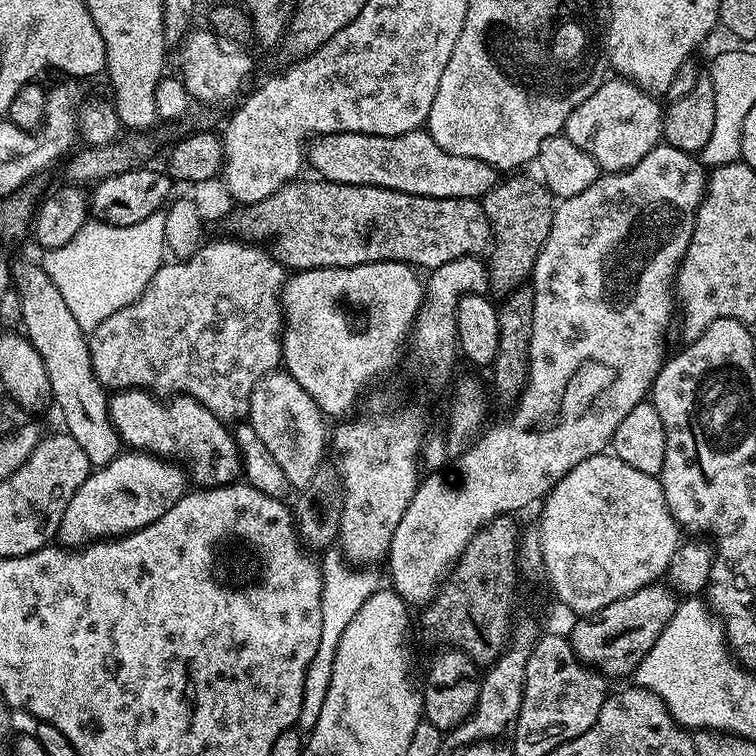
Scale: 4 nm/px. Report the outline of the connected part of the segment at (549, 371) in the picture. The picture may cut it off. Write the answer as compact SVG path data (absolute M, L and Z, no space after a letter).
M661 142L657 144L654 150L650 150L650 154L646 154L646 158L642 158L642 162L638 162L638 166L634 166L625 172L609 172L607 174L601 174L590 186L586 186L586 190L582 190L582 194L574 194L568 200L560 200L559 203L555 205L552 214L550 234L546 238L544 245L540 247L540 253L534 262L530 277L530 286L534 291L536 291L536 293L534 294L534 330L532 331L532 337L530 338L530 358L528 359L528 384L524 387L523 392L520 393L518 399L515 401L514 407L516 407L516 409L513 410L512 417L510 417L505 424L496 424L493 428L485 427L473 444L469 446L469 449L462 453L461 456L453 459L450 466L445 467L443 471L429 471L427 475L421 479L420 485L416 487L414 498L410 498L410 506L406 506L406 514L402 514L402 522L398 522L398 526L394 530L392 541L390 542L390 550L386 557L386 565L388 564L390 578L392 580L390 581L391 587L393 588L393 591L404 599L405 603L412 606L415 606L415 604L417 604L417 606L427 604L436 595L436 589L443 583L443 580L451 571L456 560L462 554L462 550L466 550L470 538L474 538L474 534L479 530L479 528L486 527L491 520L498 518L499 516L517 514L516 512L522 511L523 508L530 507L535 500L536 503L543 501L544 497L551 492L554 485L556 485L563 476L570 474L570 470L574 470L574 466L578 466L578 462L586 462L586 458L601 455L601 453L611 445L612 439L614 438L614 430L618 430L619 424L622 423L622 418L626 418L626 414L630 414L630 410L634 410L634 406L645 403L646 397L651 393L652 383L655 382L656 376L664 366L666 359L666 353L664 353L664 335L667 334L668 327L670 327L671 324L674 324L674 281L676 279L676 271L680 269L682 258L690 246L690 238L692 237L692 231L694 230L696 211L702 202L707 187L708 178L706 175L705 165L701 164L699 159L697 159L693 153L683 152L674 146L670 146L667 142Z

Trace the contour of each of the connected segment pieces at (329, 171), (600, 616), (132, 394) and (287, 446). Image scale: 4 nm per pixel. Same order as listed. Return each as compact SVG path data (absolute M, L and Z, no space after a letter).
M423 129L396 136L335 132L317 137L307 149L306 160L321 179L335 184L374 185L418 197L481 199L500 180L497 169L488 163L442 150Z
M667 583L642 586L626 598L618 598L610 602L610 606L602 606L602 610L581 615L577 619L580 621L570 631L572 649L580 661L597 672L603 672L605 677L631 677L642 658L650 654L654 642L658 642L658 634L662 634L670 618L674 618L677 603L677 593Z
M142 388L116 390L111 393L108 413L114 430L129 449L147 452L173 462L182 462L191 483L201 489L220 488L224 484L231 484L241 479L242 465L235 435L225 421L219 420L210 410L206 410L206 406L202 406L202 402L198 402L192 396L176 394L171 398L161 398Z
M277 370L256 383L256 389L252 391L252 397L248 403L246 420L247 423L254 426L254 430L258 430L258 438L262 438L262 442L266 442L266 450L270 450L270 454L274 454L278 466L282 466L289 485L296 490L305 488L310 482L310 478L314 478L314 474L326 460L326 456L324 456L324 448L326 452L326 432L324 436L326 417L314 402L314 398L310 398L310 394L306 394L306 390L302 390L302 386L298 386L298 382L287 371Z

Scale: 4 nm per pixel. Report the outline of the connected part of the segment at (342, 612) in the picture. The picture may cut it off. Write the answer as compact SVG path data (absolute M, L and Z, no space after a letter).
M336 556L330 557L328 561L325 559L322 564L322 642L318 642L318 654L314 654L314 662L310 662L304 679L302 710L298 721L299 727L304 730L311 730L318 722L318 714L322 714L322 702L330 686L330 672L334 670L334 654L338 650L342 630L350 626L350 618L354 618L358 610L362 610L362 602L366 602L366 598L370 598L370 594L374 594L382 584L372 573L375 571L371 567L359 568L347 559Z

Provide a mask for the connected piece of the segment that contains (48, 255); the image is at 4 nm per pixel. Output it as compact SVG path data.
M166 211L150 214L134 226L110 226L93 219L82 226L66 246L43 253L42 266L58 286L70 314L86 334L92 333L106 318L130 306L146 290L150 278L166 260Z

